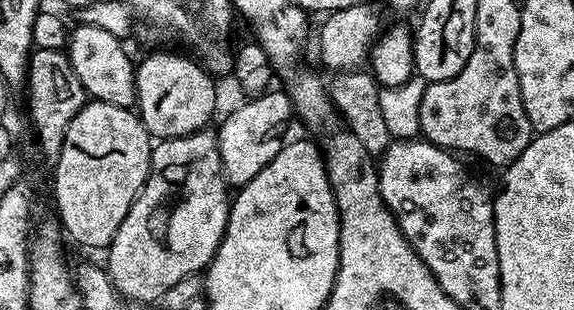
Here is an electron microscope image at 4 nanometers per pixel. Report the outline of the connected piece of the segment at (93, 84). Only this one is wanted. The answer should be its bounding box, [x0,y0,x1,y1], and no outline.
[65,24,135,109]

